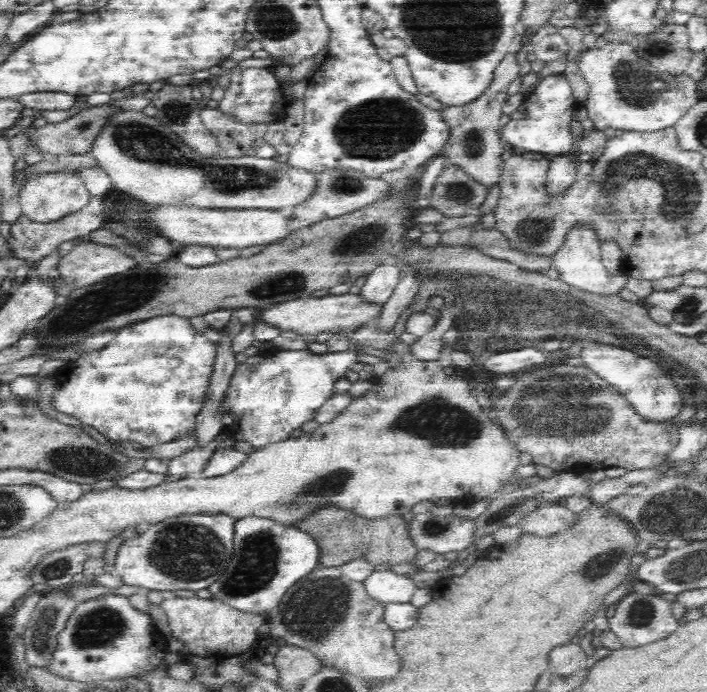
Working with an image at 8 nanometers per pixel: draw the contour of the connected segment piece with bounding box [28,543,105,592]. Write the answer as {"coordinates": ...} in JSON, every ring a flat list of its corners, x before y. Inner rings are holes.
{"coordinates":[[84,543,72,545,64,550,54,550,44,554,30,570,32,589,42,591,45,589,58,589,70,586,72,578,82,572,82,564,86,556,98,558,102,554,105,543]]}

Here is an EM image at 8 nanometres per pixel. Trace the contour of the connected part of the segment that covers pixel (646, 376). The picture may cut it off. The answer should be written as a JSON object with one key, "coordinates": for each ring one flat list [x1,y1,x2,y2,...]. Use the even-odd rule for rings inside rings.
{"coordinates":[[587,341,580,356,584,367,592,369,602,380,623,394,644,418,669,424,682,410,682,397,676,383,664,376,654,361,639,357,629,350,596,341]]}

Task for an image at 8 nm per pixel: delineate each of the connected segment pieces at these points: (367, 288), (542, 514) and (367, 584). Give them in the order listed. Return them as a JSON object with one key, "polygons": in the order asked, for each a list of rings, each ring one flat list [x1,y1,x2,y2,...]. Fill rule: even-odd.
{"polygons":[[[377,266,366,275,366,282,360,287,358,297,368,305,382,307,401,279,400,270,396,266]],[[564,504,542,505,522,522,523,534,540,538,564,534,578,524,580,516,574,515]],[[374,570,362,583,367,594,382,604,410,603,418,589,411,575,397,574,392,570]]]}

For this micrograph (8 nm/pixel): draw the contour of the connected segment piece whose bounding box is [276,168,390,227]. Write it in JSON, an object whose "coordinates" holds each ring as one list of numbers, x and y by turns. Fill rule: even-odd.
{"coordinates":[[326,168,318,174,314,174,314,179,316,179,316,184,308,198,304,198,300,204,296,204,290,209,276,209,294,225,306,227,329,218,348,214,352,210,372,204,376,198,380,198,380,194,384,194,390,188,390,185,381,178,370,178,362,172,348,168]]}

